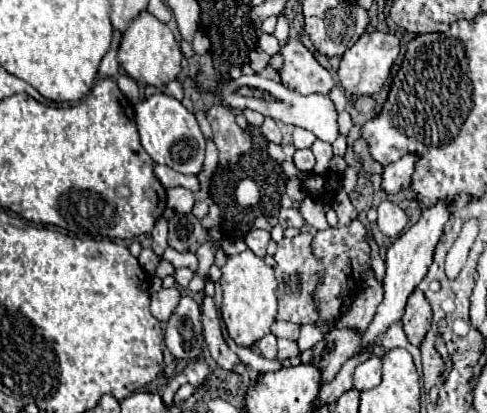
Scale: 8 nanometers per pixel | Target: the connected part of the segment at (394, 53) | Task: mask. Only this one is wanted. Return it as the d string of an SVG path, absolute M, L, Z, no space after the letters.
M372 31L364 33L344 55L338 67L338 79L340 85L352 93L352 95L374 95L382 89L386 83L390 69L398 57L400 51L400 39L392 33L382 33L382 31Z

